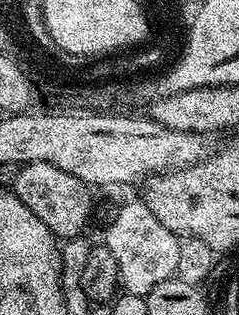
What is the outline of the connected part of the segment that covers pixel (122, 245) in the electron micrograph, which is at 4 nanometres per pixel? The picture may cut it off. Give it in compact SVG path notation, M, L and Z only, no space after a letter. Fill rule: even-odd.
M142 200L126 203L113 218L104 244L118 262L125 293L145 297L160 282L176 274L181 241L150 211Z

